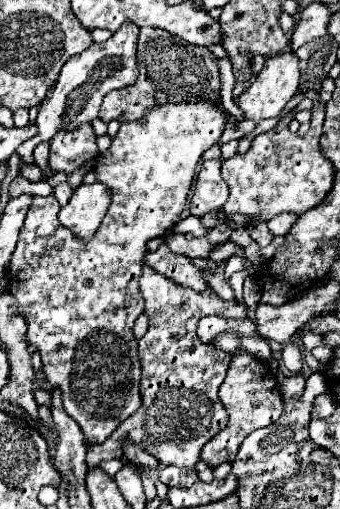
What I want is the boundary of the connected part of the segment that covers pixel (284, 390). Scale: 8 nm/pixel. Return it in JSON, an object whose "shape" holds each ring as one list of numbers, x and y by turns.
{"shape":[[289,376,281,382,281,396,283,398,293,398,293,396,301,396,301,390,305,390,305,378,303,376]]}

